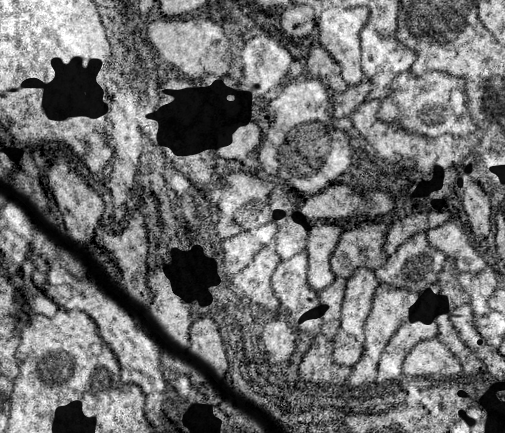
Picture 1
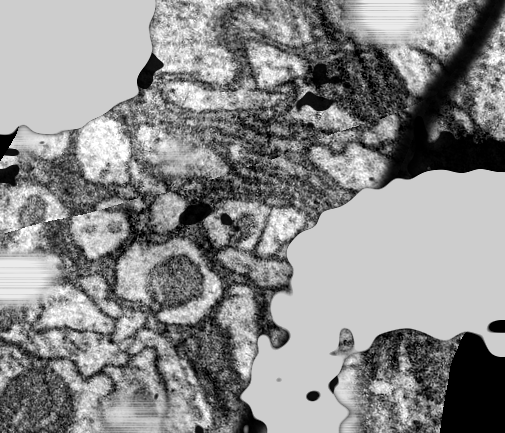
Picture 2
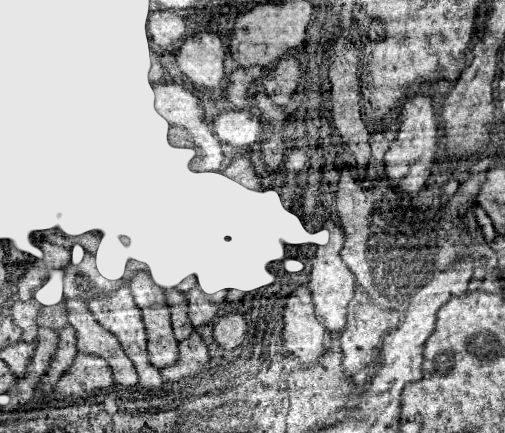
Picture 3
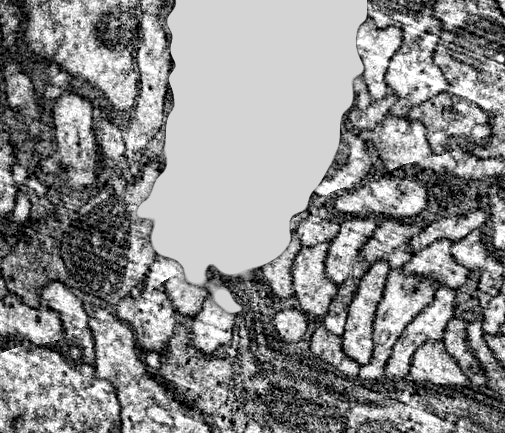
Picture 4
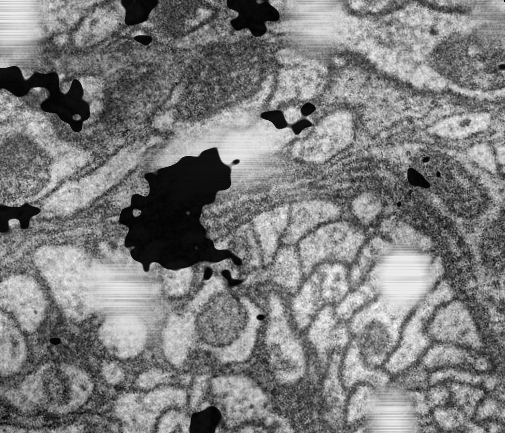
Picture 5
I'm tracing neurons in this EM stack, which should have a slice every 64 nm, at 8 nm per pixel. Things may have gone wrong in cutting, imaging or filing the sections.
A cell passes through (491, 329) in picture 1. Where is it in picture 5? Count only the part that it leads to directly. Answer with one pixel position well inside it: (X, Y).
(467, 398)

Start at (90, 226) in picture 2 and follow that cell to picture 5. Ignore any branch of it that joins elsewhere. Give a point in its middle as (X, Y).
(123, 336)

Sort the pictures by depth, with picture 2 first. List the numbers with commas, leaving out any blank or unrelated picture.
2, 1, 3, 4, 5

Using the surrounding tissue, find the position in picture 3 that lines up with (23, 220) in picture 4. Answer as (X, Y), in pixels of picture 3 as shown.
(470, 215)

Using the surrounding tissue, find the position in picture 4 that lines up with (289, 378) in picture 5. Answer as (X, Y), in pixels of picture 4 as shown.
(428, 187)

